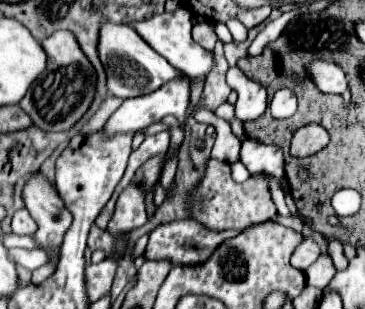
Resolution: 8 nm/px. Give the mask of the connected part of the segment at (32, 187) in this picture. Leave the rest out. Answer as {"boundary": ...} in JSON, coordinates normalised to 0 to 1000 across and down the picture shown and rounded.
{"boundary":[[[115,560],[88,566],[88,573],[66,592],[60,644],[66,644],[66,670],[77,676],[77,689],[88,696],[88,709],[104,722],[104,748],[93,754],[93,773],[121,799],[121,812],[132,819],[132,832],[142,832],[132,858],[121,858],[121,864],[110,864],[110,871],[99,871],[99,877],[88,883],[88,916],[104,922],[104,916],[126,909],[126,903],[148,883],[148,871],[153,871],[164,786],[170,786],[175,754],[186,748],[186,735],[197,728],[197,689],[181,676],[175,650],[159,638],[159,612],[153,612],[153,605],[148,605],[148,599],[115,566]]]}

